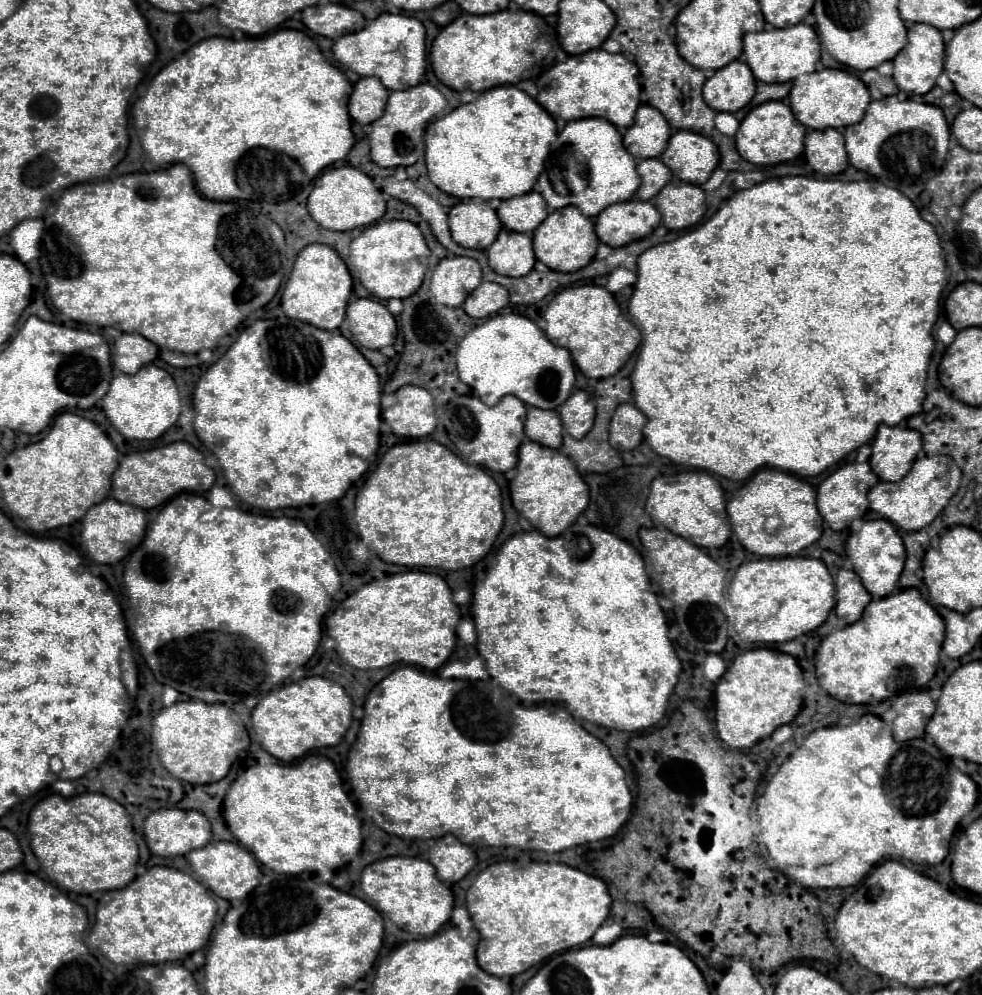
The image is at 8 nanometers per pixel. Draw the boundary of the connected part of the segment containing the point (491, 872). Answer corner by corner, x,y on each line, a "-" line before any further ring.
550,858
545,863
533,859
524,865
514,861
494,863
492,867
484,869
468,889
466,905
480,933
476,947
476,961
484,971
496,977
520,973
526,967
536,965
550,953
586,943
602,925
602,921
608,917
610,895
606,891
607,884
598,877
586,875
583,871
576,871
567,864
554,861
556,860

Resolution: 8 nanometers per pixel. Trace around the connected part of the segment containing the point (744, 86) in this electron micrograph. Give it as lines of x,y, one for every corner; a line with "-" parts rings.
732,61
730,65
718,69
714,77
710,77
702,95
704,101
716,111
738,111
742,109
756,93
756,79
750,67
744,61

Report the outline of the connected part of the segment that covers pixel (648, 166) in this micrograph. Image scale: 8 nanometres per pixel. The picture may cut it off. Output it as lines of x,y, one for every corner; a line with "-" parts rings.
640,159
638,173
642,177
642,185
638,189
638,197
650,201
658,195
658,191
670,181
672,171
660,159

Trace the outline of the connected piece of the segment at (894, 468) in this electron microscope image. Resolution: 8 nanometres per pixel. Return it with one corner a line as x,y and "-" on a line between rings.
880,425
878,433
876,433
874,441
872,441
872,449
874,449
874,453
869,459
869,464
874,469
874,473
884,481
898,481
910,471
912,463
920,455
922,437
920,437
918,431
912,431
912,429
902,429
898,425
894,425
894,427

